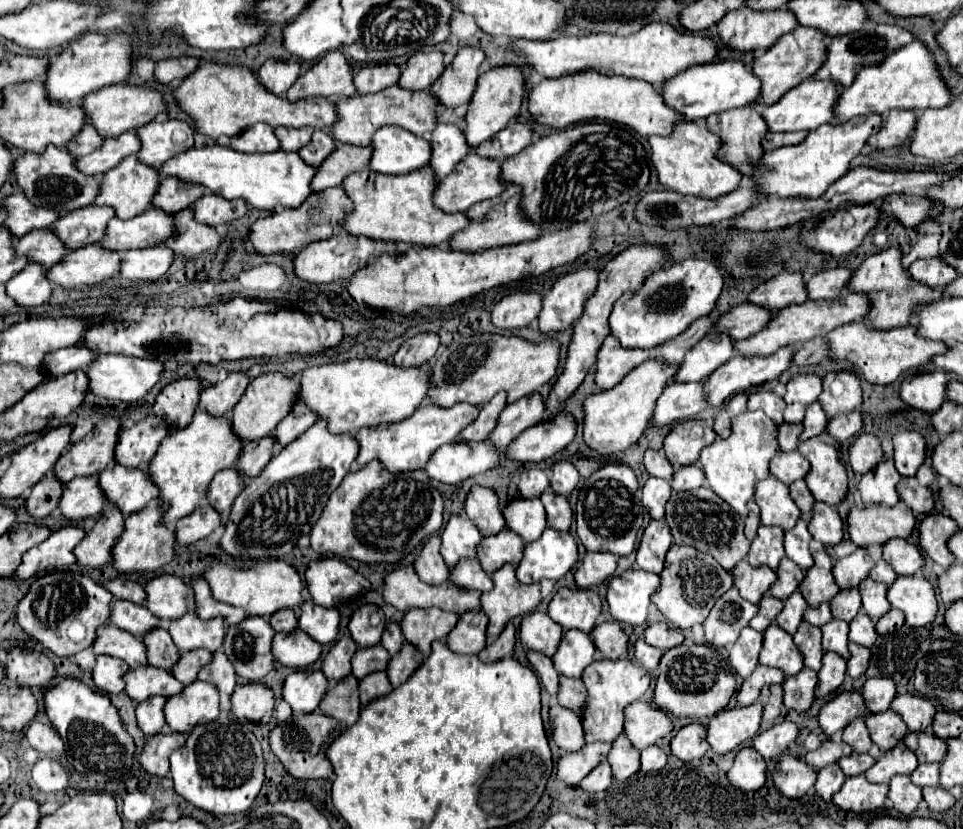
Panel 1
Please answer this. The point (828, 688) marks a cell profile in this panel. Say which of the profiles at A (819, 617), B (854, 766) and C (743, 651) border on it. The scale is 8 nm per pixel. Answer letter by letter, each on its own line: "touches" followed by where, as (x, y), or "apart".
A: apart
B: apart
C: apart

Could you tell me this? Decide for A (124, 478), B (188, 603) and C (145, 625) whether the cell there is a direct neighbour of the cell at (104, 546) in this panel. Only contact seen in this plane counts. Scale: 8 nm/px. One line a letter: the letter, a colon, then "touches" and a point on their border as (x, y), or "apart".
A: touches (117, 508)
B: apart
C: apart

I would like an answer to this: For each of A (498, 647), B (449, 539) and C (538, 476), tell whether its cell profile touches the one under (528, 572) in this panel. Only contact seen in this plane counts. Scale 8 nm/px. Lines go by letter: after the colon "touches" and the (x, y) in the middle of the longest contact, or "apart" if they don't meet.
A: apart
B: apart
C: apart

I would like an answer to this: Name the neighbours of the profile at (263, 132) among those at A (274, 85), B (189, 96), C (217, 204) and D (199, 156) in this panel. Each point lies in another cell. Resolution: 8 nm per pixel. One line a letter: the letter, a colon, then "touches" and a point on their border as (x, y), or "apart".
A: apart
B: touches (253, 125)
C: apart
D: touches (252, 152)

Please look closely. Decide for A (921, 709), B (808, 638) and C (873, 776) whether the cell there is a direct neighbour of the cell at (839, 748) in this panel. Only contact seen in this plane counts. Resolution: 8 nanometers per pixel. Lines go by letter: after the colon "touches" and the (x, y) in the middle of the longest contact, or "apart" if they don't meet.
A: apart
B: apart
C: apart

